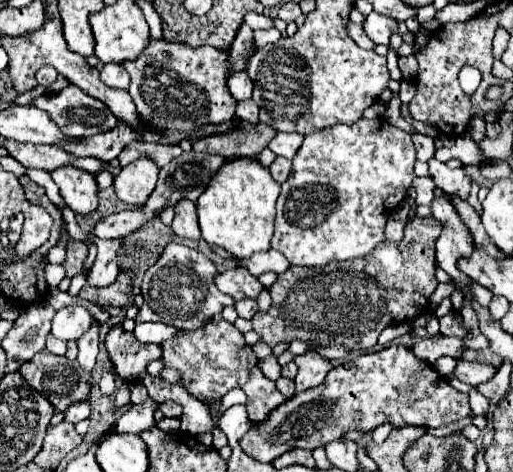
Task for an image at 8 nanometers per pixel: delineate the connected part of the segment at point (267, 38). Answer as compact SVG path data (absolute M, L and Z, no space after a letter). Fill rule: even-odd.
M256 29L254 31L254 43L258 45L258 47L262 47L262 45L268 45L268 43L274 43L274 41L280 41L280 31L278 29L266 29L266 31L260 31L260 29Z

